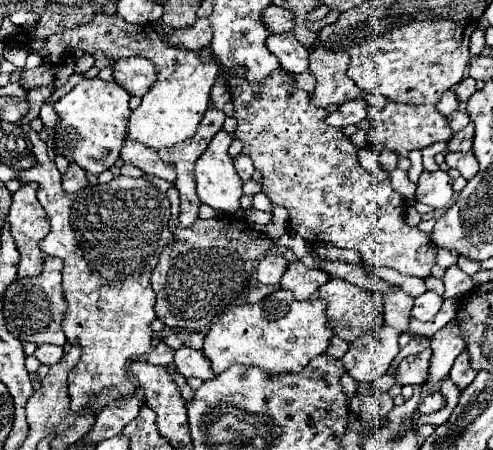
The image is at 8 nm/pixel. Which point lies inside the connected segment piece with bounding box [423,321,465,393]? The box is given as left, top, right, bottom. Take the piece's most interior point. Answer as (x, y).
(446, 344)

